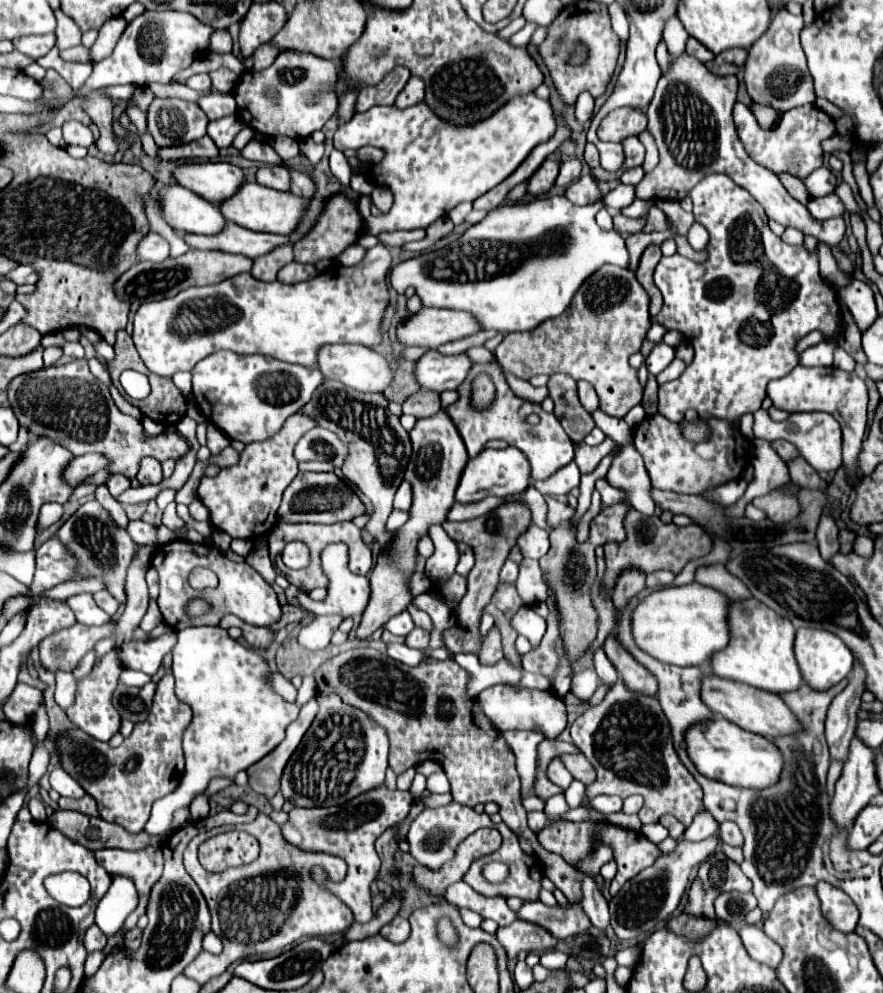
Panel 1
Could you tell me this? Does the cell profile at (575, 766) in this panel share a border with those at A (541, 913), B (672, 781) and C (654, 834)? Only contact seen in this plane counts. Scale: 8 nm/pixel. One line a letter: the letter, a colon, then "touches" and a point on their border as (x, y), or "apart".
A: apart
B: touches (590, 764)
C: apart

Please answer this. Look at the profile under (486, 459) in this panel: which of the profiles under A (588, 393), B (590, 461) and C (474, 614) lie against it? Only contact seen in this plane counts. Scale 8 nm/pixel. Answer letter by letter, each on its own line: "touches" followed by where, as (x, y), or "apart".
A: apart
B: apart
C: touches (512, 496)

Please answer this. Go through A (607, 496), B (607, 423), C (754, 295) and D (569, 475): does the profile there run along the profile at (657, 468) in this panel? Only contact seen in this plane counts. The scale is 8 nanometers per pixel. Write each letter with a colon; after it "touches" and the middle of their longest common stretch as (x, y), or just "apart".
A: apart
B: touches (632, 436)
C: touches (667, 418)
D: apart

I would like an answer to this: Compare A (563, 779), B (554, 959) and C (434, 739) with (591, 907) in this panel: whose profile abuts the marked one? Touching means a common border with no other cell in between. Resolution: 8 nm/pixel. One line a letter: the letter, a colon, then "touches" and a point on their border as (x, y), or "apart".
A: apart
B: apart
C: touches (582, 889)

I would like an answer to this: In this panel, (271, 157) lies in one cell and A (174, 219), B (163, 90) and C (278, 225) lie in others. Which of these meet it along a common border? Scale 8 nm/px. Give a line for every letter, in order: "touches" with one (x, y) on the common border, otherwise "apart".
A: apart
B: apart
C: apart

